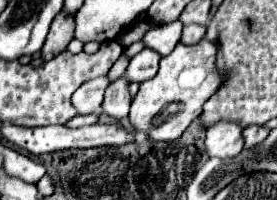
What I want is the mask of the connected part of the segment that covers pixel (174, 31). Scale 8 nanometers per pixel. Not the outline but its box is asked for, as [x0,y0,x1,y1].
[142,20,182,56]

